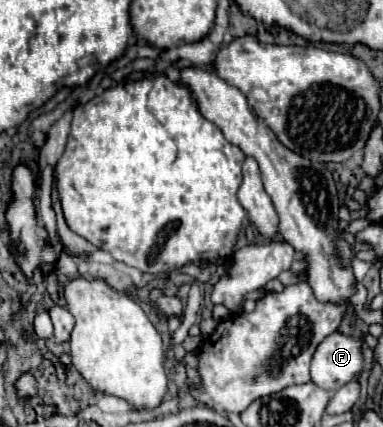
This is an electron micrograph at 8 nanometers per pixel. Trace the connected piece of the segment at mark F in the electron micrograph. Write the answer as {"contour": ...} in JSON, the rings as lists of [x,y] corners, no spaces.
{"contour":[[[333,332],[317,346],[313,354],[311,380],[329,392],[335,392],[357,378],[363,366],[363,338]]]}

